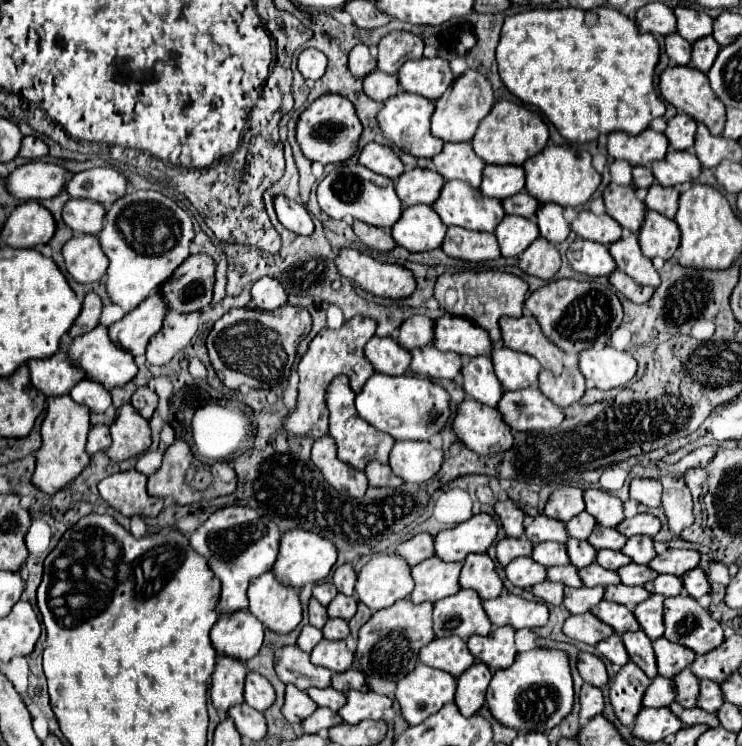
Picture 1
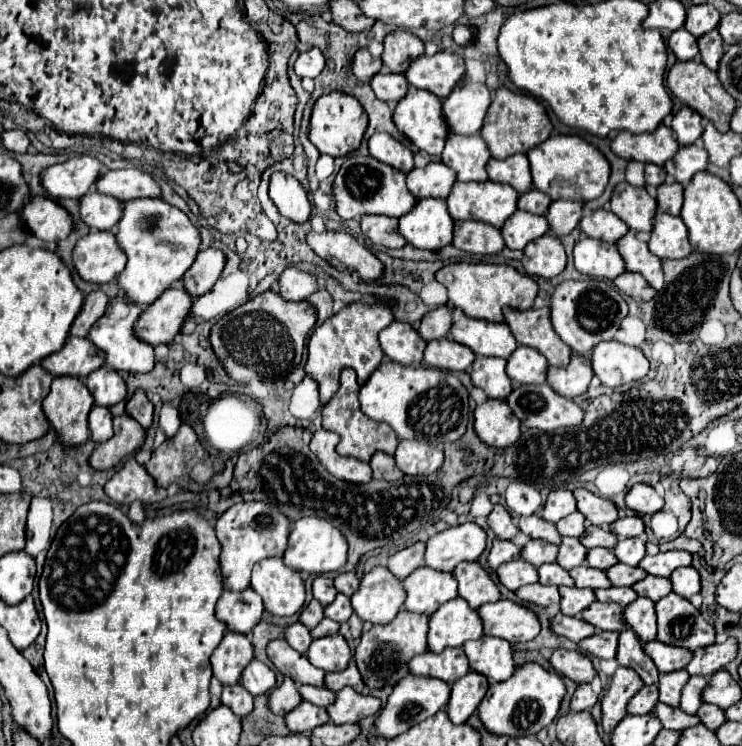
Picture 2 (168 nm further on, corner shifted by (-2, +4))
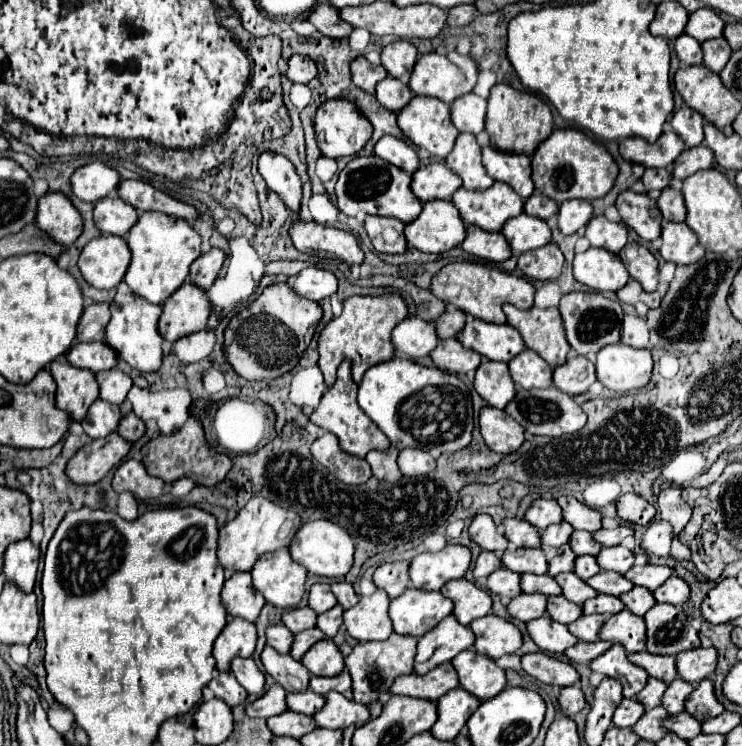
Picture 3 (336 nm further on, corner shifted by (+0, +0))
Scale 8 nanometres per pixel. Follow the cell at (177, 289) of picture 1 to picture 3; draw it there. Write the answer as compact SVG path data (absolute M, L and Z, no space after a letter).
M212 248L210 252L202 254L200 258L194 260L192 268L190 268L190 280L194 284L198 284L200 288L208 290L212 286L212 282L216 280L222 264L224 264L226 254L220 248Z

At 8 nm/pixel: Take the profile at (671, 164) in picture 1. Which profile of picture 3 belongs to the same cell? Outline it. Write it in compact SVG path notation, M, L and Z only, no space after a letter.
M704 144L696 146L696 148L688 148L684 150L676 162L674 162L674 178L676 180L686 180L688 176L692 176L698 170L708 170L714 166L714 154L710 148L706 148Z

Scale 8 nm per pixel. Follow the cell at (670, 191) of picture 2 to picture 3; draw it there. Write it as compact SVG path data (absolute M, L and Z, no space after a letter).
M664 188L660 198L658 198L658 206L662 210L664 220L670 222L684 222L686 220L686 206L684 206L684 196L680 190L676 188Z

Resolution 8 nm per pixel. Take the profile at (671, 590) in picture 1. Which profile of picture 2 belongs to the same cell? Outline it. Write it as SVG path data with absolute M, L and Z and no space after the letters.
M646 576L644 580L634 584L634 590L638 592L638 596L648 596L650 600L658 602L672 592L672 580L664 576Z

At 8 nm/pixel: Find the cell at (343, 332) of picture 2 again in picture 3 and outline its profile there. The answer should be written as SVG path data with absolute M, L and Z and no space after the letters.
M400 294L352 296L344 300L342 314L332 318L332 322L322 330L318 340L318 366L324 374L326 386L332 386L336 382L336 370L342 360L352 360L352 372L358 384L368 368L390 360L394 356L394 344L390 338L392 328L404 318L408 318L408 306Z

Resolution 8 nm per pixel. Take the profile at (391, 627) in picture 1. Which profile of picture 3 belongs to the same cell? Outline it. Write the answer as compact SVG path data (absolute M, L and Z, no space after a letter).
M392 634L384 642L368 642L368 644L356 644L352 654L346 656L346 668L352 676L352 690L354 690L354 702L370 704L378 698L378 694L388 692L390 684L404 674L412 672L414 656L416 656L416 642L408 640L408 636L396 636Z

